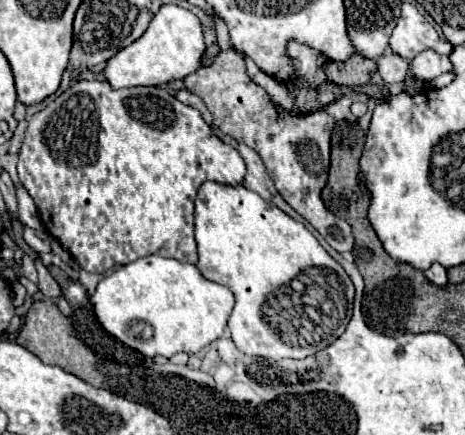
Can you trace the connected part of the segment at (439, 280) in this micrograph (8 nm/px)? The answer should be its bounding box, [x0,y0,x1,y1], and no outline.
[424,263,448,285]

